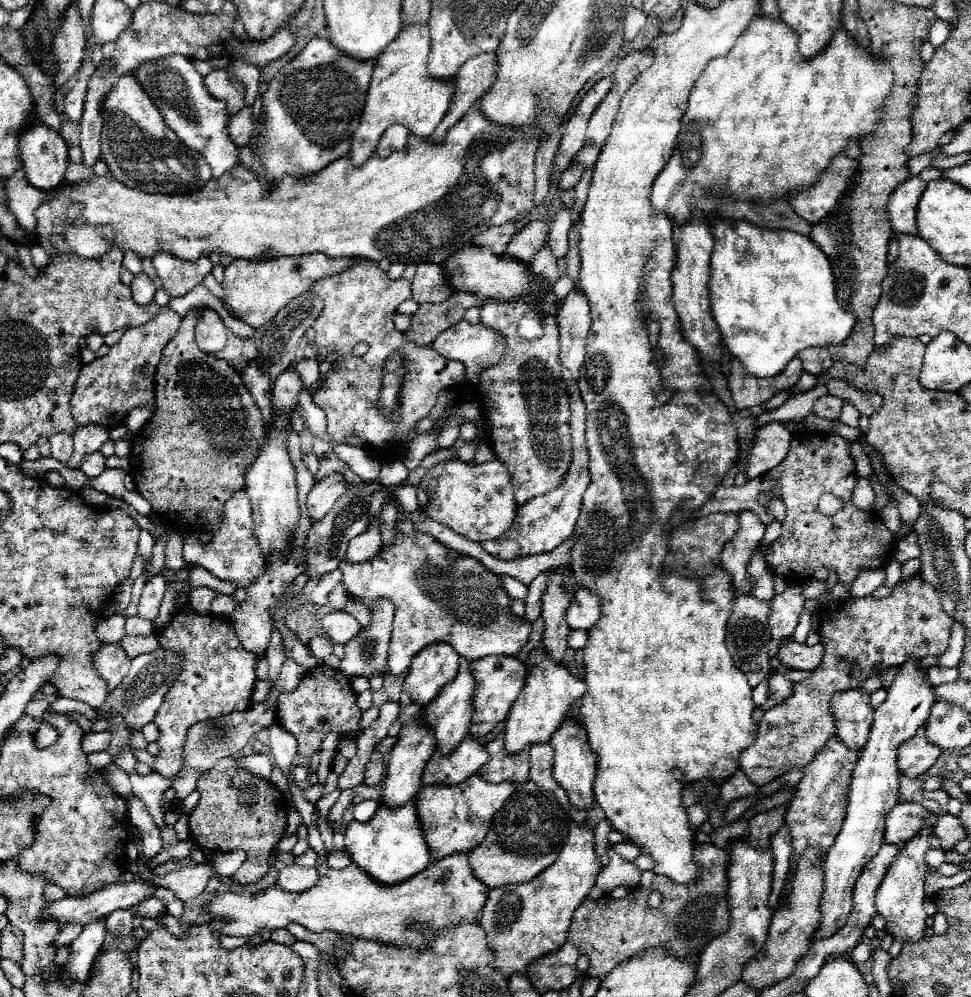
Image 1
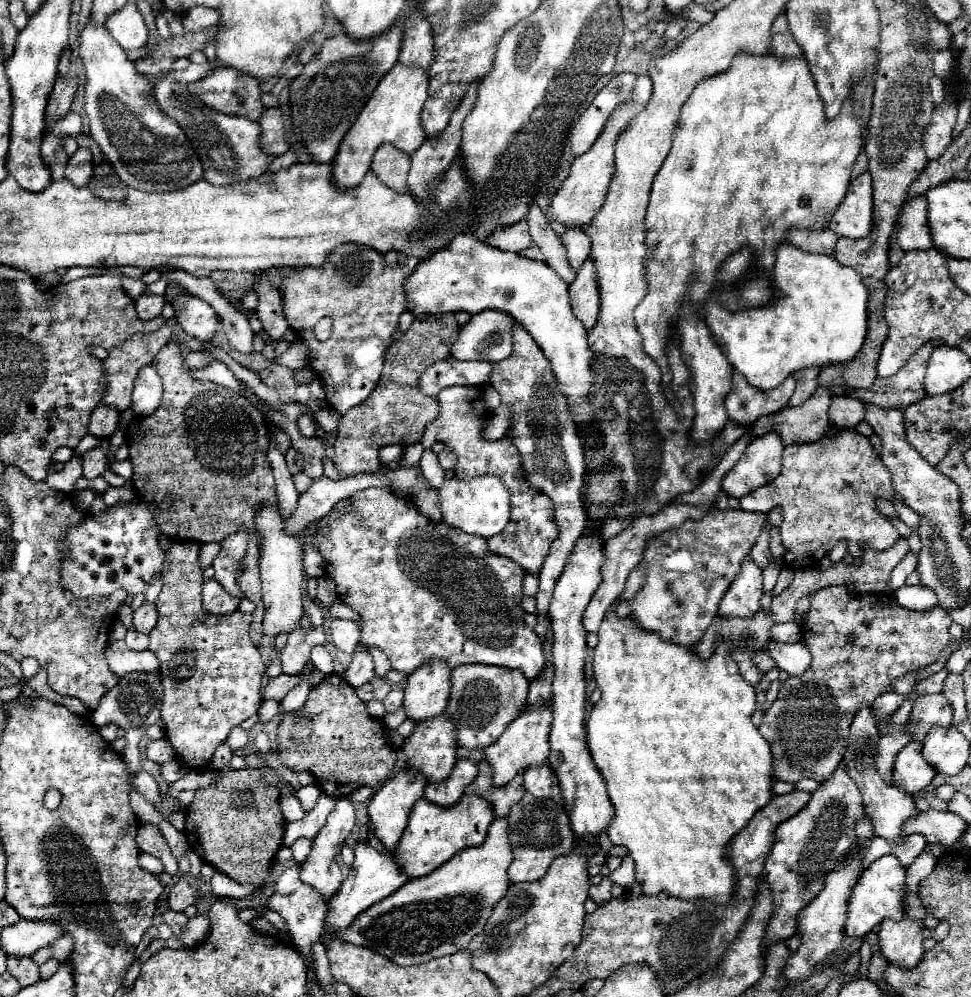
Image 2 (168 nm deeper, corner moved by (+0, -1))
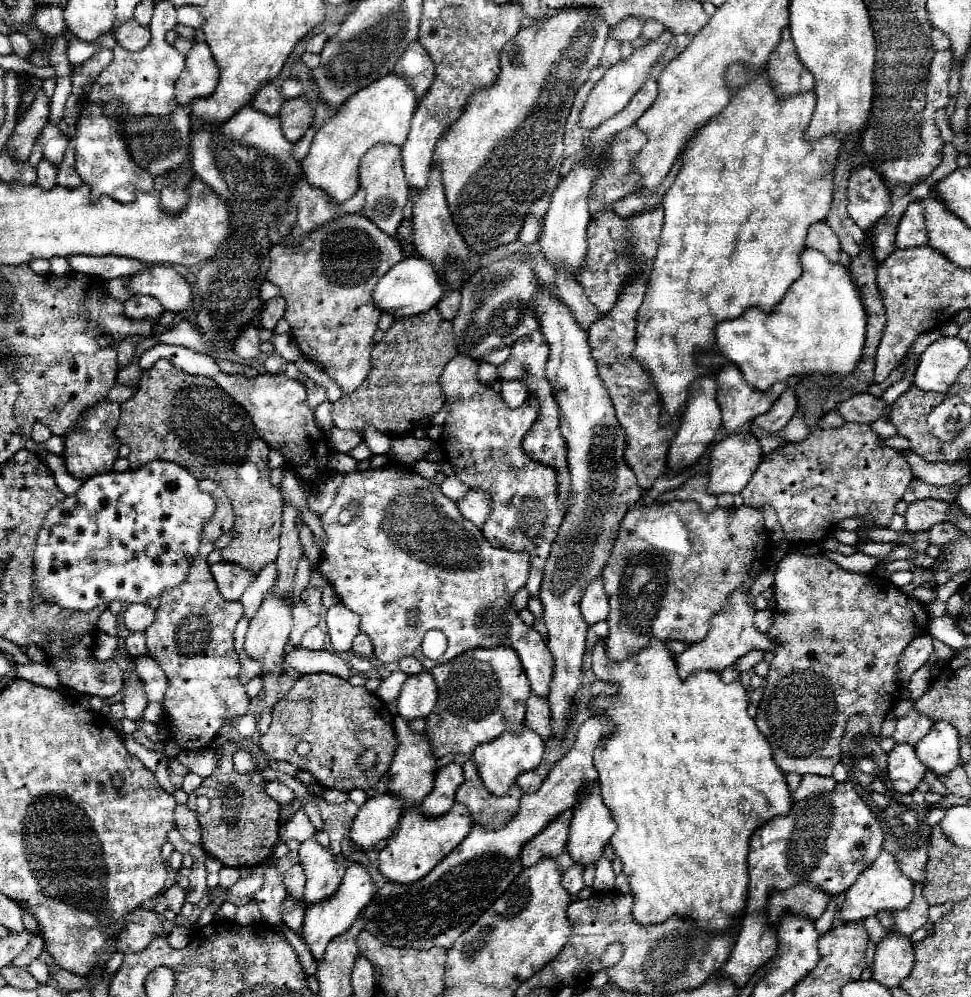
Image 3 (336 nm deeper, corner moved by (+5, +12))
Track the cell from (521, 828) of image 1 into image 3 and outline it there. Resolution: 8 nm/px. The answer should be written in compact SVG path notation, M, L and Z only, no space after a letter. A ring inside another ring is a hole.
M566 810L554 822L550 822L536 838L532 838L520 852L522 866L528 868L544 856L556 858L558 854L562 854L566 848L566 840L568 840L570 820L572 820L572 810Z

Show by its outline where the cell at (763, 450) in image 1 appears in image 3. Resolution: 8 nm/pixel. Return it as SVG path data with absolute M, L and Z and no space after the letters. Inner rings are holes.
M738 432L738 434L728 434L724 440L720 440L710 454L710 474L708 474L708 492L712 496L718 494L740 494L744 486L750 482L752 474L756 472L758 464L762 460L762 450L760 442L750 434L750 432Z

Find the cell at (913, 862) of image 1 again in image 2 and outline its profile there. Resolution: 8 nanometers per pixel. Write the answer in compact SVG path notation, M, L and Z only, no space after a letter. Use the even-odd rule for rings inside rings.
M907 913L903 919L885 919L879 929L879 947L889 963L899 967L915 967L923 955L923 929L925 925Z

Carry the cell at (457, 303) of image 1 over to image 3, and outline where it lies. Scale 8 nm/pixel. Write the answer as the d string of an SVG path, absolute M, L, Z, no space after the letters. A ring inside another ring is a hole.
M436 306L424 314L394 320L390 330L384 332L382 342L376 344L372 350L372 370L368 378L358 386L358 390L354 390L352 394L344 394L338 402L334 402L334 410L332 410L334 426L362 430L366 422L372 422L380 432L390 436L410 436L414 434L416 428L428 428L432 416L442 408L446 400L440 388L440 374L446 362L450 362L456 354L458 352L456 352L456 342L452 334L452 322L444 320L438 314Z

